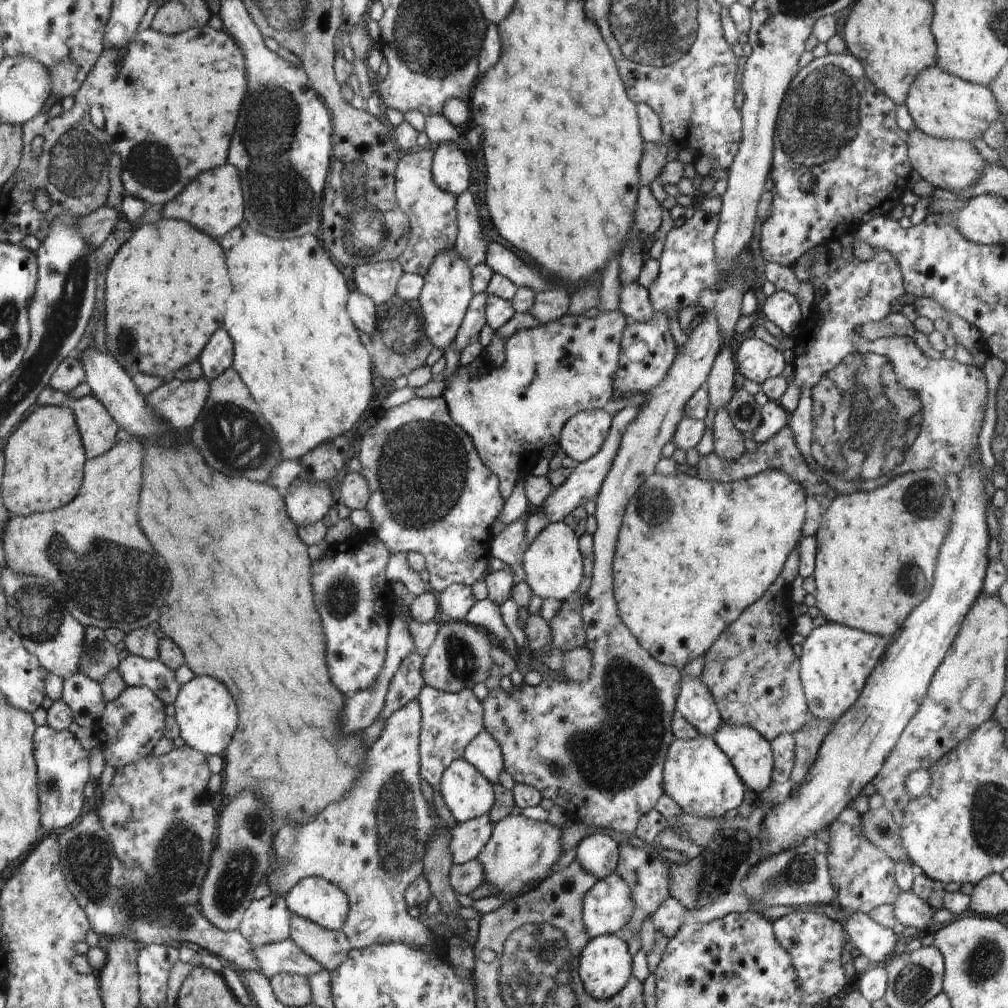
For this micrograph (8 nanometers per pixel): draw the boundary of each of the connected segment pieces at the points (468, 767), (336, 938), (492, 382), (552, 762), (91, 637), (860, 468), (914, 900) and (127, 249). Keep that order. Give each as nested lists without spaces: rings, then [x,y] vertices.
[[[456,759],[442,776],[440,792],[458,823],[488,815],[495,803],[495,792],[487,779],[466,759]]]
[[[293,914],[291,939],[328,972],[335,971],[351,954],[350,941],[340,931],[327,929],[315,921]]]
[[[620,310],[602,311],[595,318],[566,313],[548,324],[516,330],[507,337],[506,360],[500,367],[486,366],[481,375],[473,377],[465,371],[466,366],[460,364],[446,378],[441,395],[447,401],[451,417],[474,441],[477,453],[484,456],[483,463],[488,464],[488,468],[499,477],[501,495],[505,500],[512,494],[516,480],[520,478],[524,448],[558,445],[568,420],[582,411],[603,409],[613,398],[618,356],[622,348],[622,331],[626,328],[627,320]]]
[[[700,309],[693,331],[680,346],[678,358],[674,360],[668,376],[647,392],[646,401],[639,405],[639,415],[628,426],[619,448],[614,465],[603,480],[598,494],[595,516],[597,528],[593,534],[595,563],[591,574],[591,585],[582,603],[583,623],[587,627],[589,644],[586,647],[592,655],[592,672],[587,681],[557,682],[548,678],[533,687],[525,682],[519,688],[513,686],[511,693],[500,688],[489,692],[483,702],[484,724],[501,748],[504,769],[515,783],[524,783],[537,788],[542,798],[550,798],[555,805],[564,808],[572,819],[588,826],[604,830],[623,832],[634,836],[637,821],[644,813],[655,808],[656,801],[664,794],[664,768],[667,752],[674,742],[672,722],[676,714],[675,704],[682,690],[682,671],[679,668],[660,664],[637,641],[624,624],[615,600],[614,562],[619,532],[627,504],[638,488],[652,474],[662,456],[662,448],[674,439],[679,423],[686,415],[691,396],[710,378],[719,352],[724,347],[723,333],[719,329],[716,313]]]
[[[87,627],[80,672],[99,683],[111,670],[119,668],[121,661],[118,654],[118,650],[107,639],[103,629]]]
[[[826,245],[820,246],[821,255],[819,259],[810,266],[810,277],[814,277],[812,283],[815,288],[815,301],[809,318],[811,332],[803,335],[802,342],[807,341],[806,348],[798,350],[794,348],[793,377],[788,382],[793,382],[800,388],[800,397],[798,398],[798,406],[793,413],[788,416],[788,426],[795,434],[795,440],[798,442],[799,451],[803,454],[803,458],[810,465],[814,472],[821,476],[818,470],[815,470],[814,462],[818,461],[827,472],[827,477],[833,480],[833,486],[838,496],[840,494],[848,495],[854,492],[870,492],[888,484],[896,476],[904,473],[919,471],[922,469],[932,469],[934,472],[945,476],[946,472],[954,472],[958,474],[959,470],[969,464],[969,457],[979,456],[977,447],[971,447],[971,439],[975,440],[980,434],[982,422],[984,422],[984,413],[986,410],[988,388],[986,387],[986,377],[983,369],[974,365],[961,364],[956,359],[931,360],[922,354],[920,349],[916,347],[916,343],[912,338],[893,337],[876,341],[864,340],[856,334],[856,328],[865,322],[881,321],[890,314],[892,308],[892,300],[898,300],[904,294],[905,282],[902,282],[902,272],[896,256],[888,249],[878,249],[874,259],[869,262],[862,262],[854,259],[853,262],[844,263],[840,258],[833,259]]]
[[[911,890],[900,891],[899,898],[893,905],[897,922],[905,927],[914,926],[920,931],[927,930],[933,924],[932,916],[936,911]]]
[[[160,217],[154,222],[137,225],[130,239],[112,258],[104,280],[108,354],[128,368],[128,374],[142,372],[163,381],[179,368],[198,360],[211,336],[218,331],[224,316],[224,298],[232,292],[226,272],[226,256],[216,238],[187,221]]]

